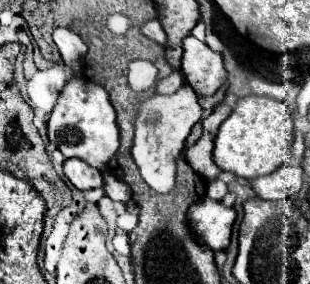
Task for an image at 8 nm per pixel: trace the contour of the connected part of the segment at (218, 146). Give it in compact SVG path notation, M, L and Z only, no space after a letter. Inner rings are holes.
M244 96L236 102L232 114L222 122L214 142L214 162L240 178L252 180L274 172L292 152L294 124L284 102L268 96Z

